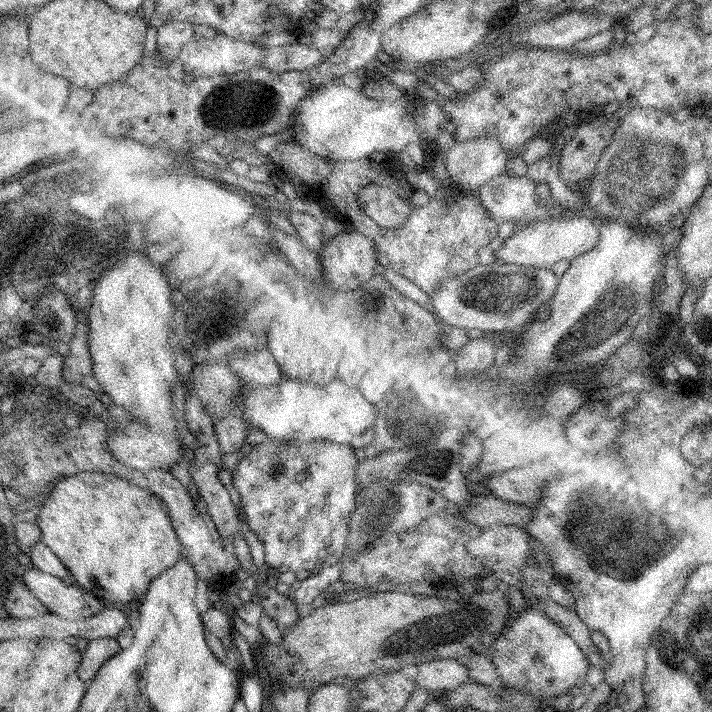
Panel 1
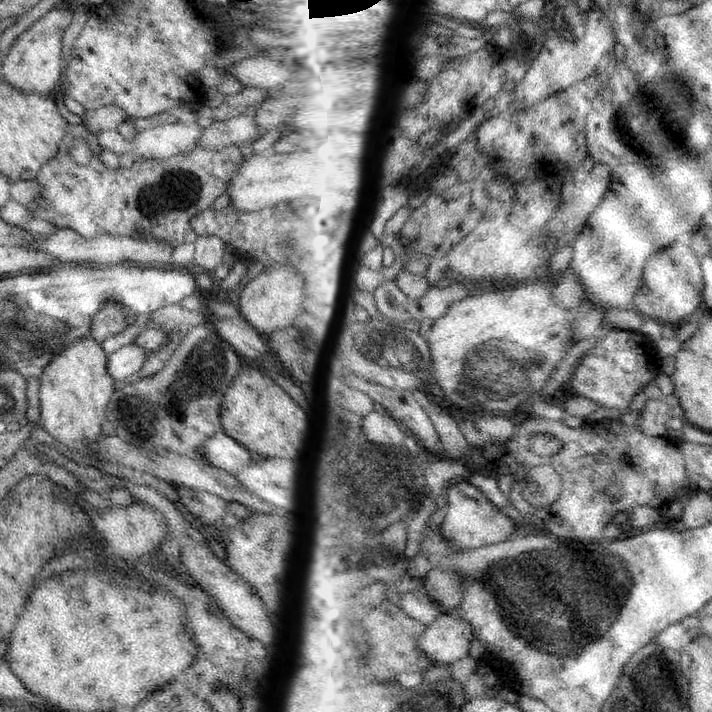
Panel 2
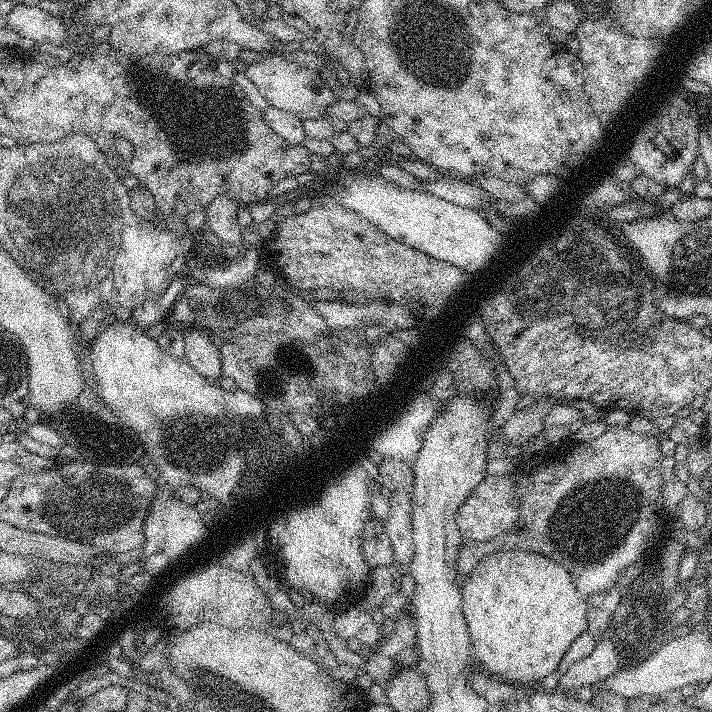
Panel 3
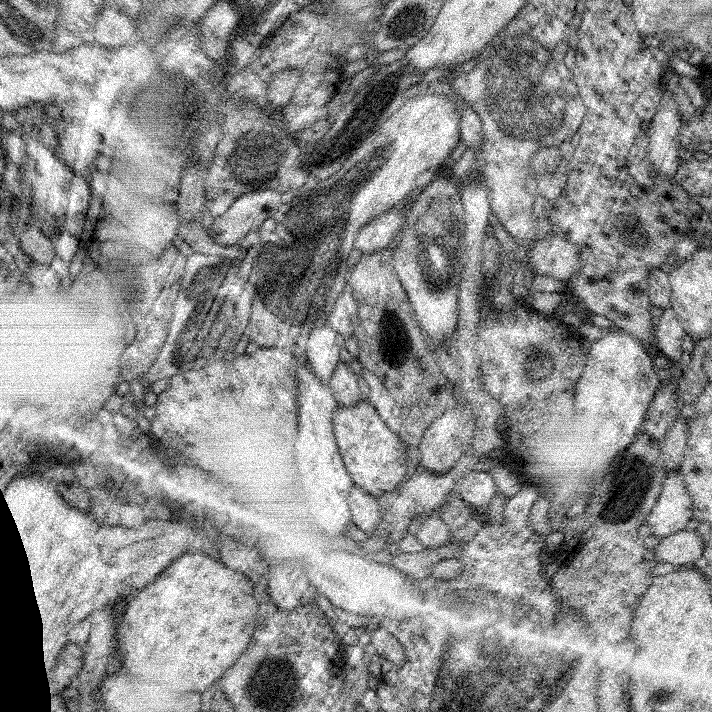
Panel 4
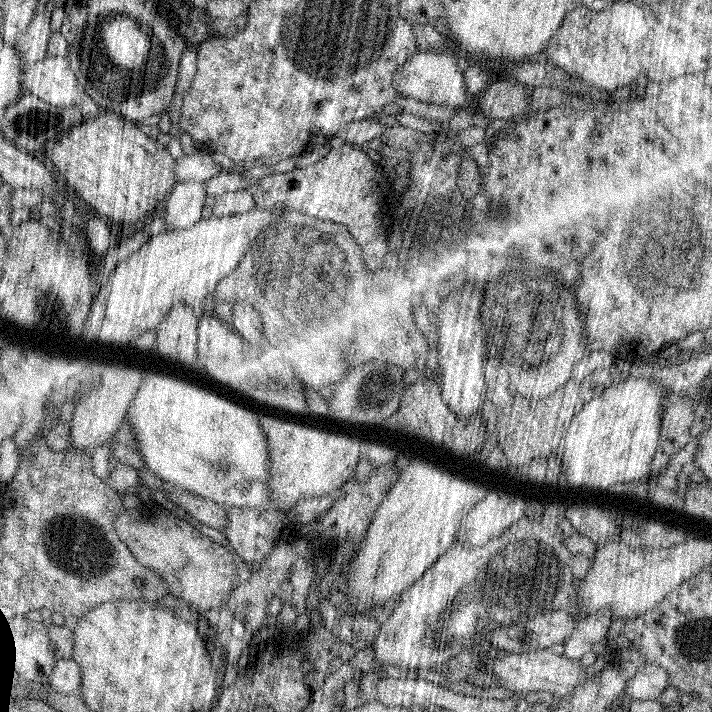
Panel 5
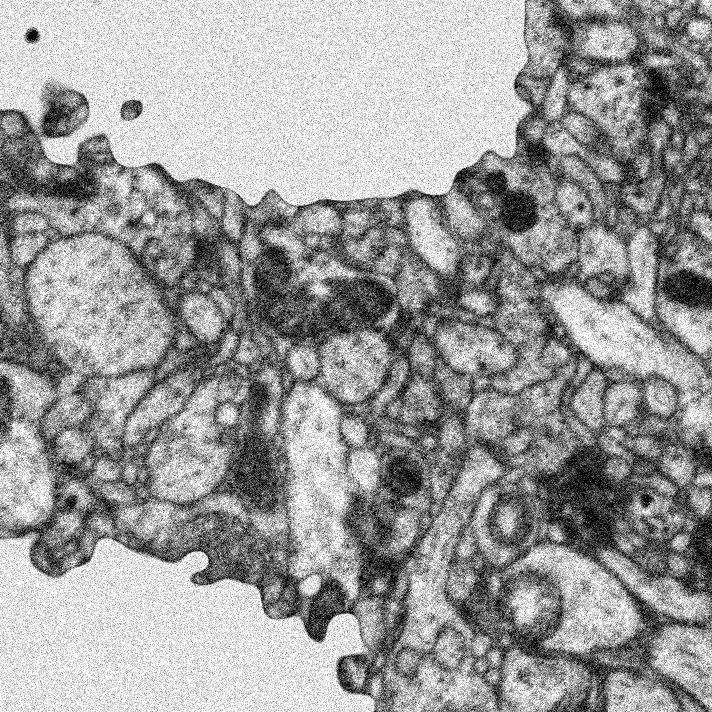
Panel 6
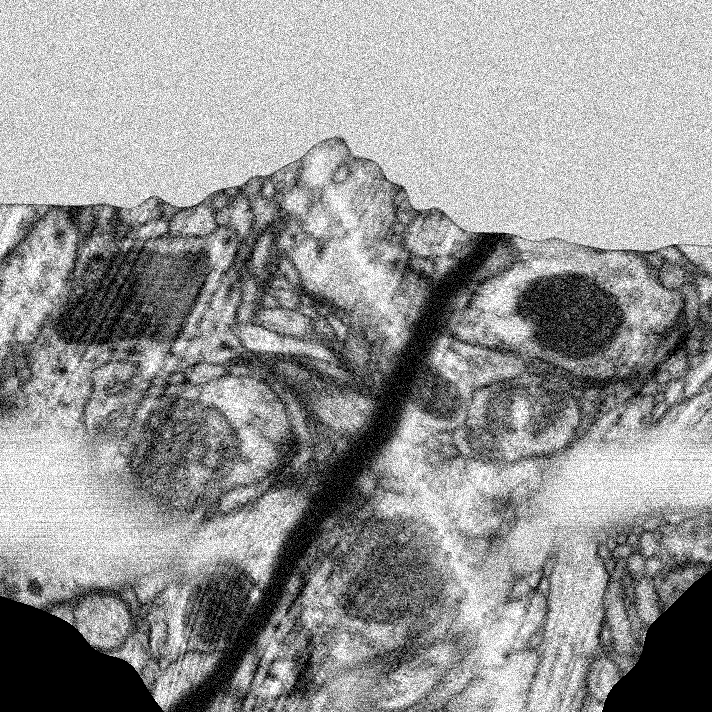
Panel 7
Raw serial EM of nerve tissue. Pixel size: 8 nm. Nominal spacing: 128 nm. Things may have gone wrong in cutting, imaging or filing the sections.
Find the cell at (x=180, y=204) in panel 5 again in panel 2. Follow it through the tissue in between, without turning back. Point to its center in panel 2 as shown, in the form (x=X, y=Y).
(x=169, y=140)

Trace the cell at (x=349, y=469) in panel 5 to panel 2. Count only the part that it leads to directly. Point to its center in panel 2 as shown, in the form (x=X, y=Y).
(x=263, y=417)

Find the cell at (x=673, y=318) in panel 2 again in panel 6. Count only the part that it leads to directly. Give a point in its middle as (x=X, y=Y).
(x=637, y=708)

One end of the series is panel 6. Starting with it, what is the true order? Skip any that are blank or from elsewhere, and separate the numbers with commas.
6, 2, 1, 4, 3, 7, 5

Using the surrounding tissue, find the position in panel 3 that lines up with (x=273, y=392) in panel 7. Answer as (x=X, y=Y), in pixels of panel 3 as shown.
(x=157, y=270)

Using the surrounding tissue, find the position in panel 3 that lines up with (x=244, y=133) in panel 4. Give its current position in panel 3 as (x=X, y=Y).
(x=54, y=512)

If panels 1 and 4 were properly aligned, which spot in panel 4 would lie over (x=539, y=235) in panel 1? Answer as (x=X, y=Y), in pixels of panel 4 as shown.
(x=489, y=183)

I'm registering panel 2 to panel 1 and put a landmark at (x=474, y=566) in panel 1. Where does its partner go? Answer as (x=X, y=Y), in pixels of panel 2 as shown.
(x=422, y=669)

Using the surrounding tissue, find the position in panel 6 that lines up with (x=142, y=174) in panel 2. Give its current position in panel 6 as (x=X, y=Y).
(x=520, y=164)

